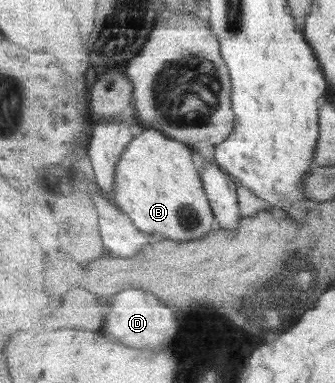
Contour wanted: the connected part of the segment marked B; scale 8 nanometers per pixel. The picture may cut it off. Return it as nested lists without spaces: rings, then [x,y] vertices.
[[[144,128],[126,147],[115,174],[114,202],[131,216],[142,232],[188,242],[204,238],[215,228],[215,212],[205,191],[201,171],[194,166],[193,152],[194,147],[173,140],[156,128]]]

